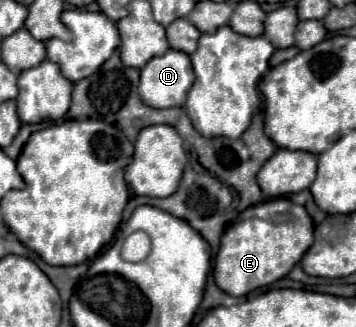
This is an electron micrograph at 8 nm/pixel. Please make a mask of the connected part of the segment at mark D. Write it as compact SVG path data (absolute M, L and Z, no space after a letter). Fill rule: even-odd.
M169 50L163 56L155 56L153 60L149 60L149 64L145 64L145 68L141 68L141 82L139 82L141 102L149 108L183 106L185 98L187 98L187 92L193 86L193 80L195 80L195 72L191 68L189 54Z

